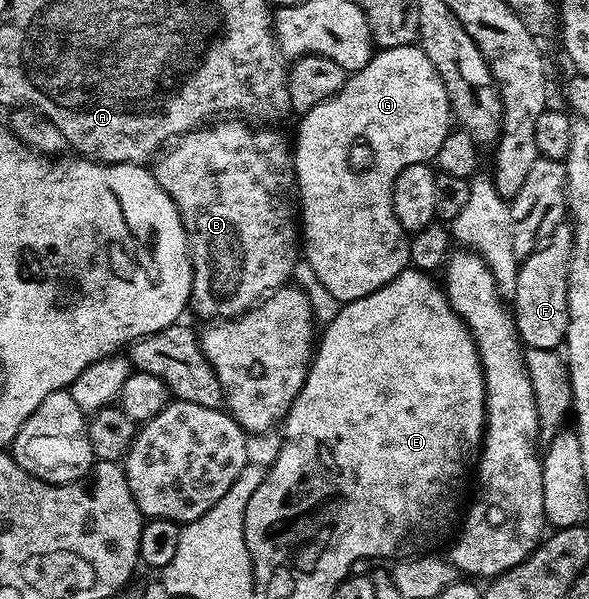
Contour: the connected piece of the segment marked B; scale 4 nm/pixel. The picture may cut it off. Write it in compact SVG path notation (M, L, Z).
M219 119L183 134L154 162L157 183L173 199L187 232L193 271L189 305L197 316L204 317L204 322L218 323L248 313L264 297L292 280L300 260L301 225L297 220L293 149L288 138L286 141L271 129L274 128L256 127L243 119Z

